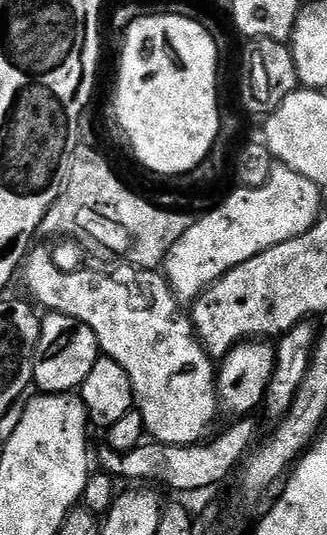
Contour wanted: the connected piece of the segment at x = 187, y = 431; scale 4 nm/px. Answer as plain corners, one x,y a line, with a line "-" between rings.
40,248
34,249
32,257
30,256
31,252
23,272
25,271
24,276
28,279
28,288
32,291
31,299
41,300
45,309
78,318
78,322
94,330
101,353
107,359
118,362
122,370
126,370
134,404
142,414
147,435
161,444
201,443
209,435
208,427
218,417
218,368
213,357
204,351
203,344
196,339
196,329
193,328
191,319
186,315
185,309
184,312
180,309
183,308
181,301
172,293
163,275
156,270
137,268
128,270
124,280
115,280
104,272
63,272

